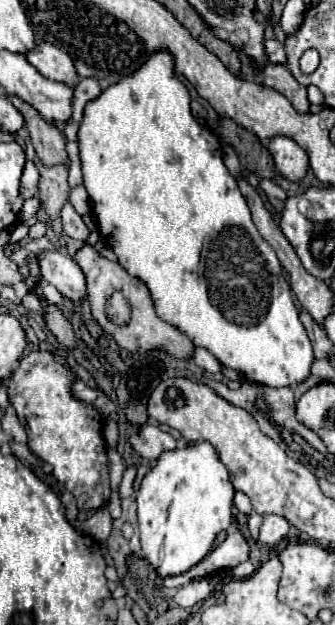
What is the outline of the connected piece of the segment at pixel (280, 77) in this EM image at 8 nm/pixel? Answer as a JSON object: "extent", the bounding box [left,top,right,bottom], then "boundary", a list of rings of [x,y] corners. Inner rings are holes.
{"extent":[262,64,310,114],"boundary":[[[268,64],[262,68],[262,84],[274,88],[276,92],[280,92],[282,96],[286,96],[290,100],[290,104],[302,112],[308,114],[310,112],[310,102],[306,96],[306,88],[300,86],[294,76],[290,74],[290,70],[282,64]]]}

